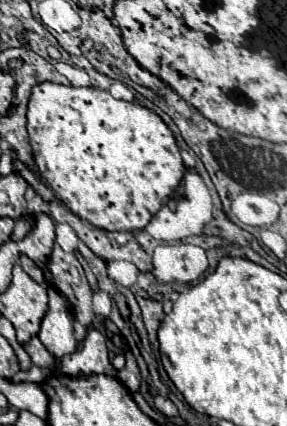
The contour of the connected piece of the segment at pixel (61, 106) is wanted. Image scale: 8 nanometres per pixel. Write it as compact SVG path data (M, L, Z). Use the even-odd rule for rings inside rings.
M54 82L36 84L32 88L32 96L28 102L28 136L30 136L32 156L38 166L38 172L42 176L42 180L46 180L48 186L56 192L58 200L62 204L66 204L70 208L70 212L74 212L78 218L88 220L92 226L98 226L104 230L142 230L150 222L150 218L156 214L156 210L160 210L160 206L166 204L166 200L176 190L176 186L180 184L180 180L184 178L184 172L186 172L186 166L182 162L176 140L156 112L152 112L140 104L134 104L134 102L116 100L110 96L110 92L100 90L100 88L76 88L76 86L62 86L62 84L54 84Z

